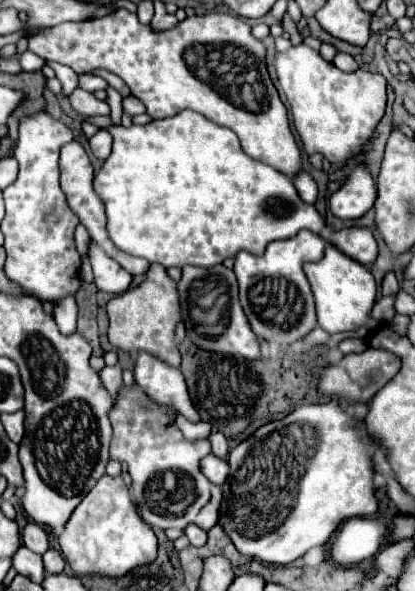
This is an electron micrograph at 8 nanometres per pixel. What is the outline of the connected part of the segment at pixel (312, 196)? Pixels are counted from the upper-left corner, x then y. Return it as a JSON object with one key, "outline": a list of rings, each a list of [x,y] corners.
{"outline":[[[302,171],[302,173],[298,173],[292,181],[294,181],[296,191],[298,191],[298,195],[302,197],[302,201],[314,205],[314,203],[316,203],[316,197],[318,197],[318,189],[316,189],[314,179],[312,179],[306,171]]]}

